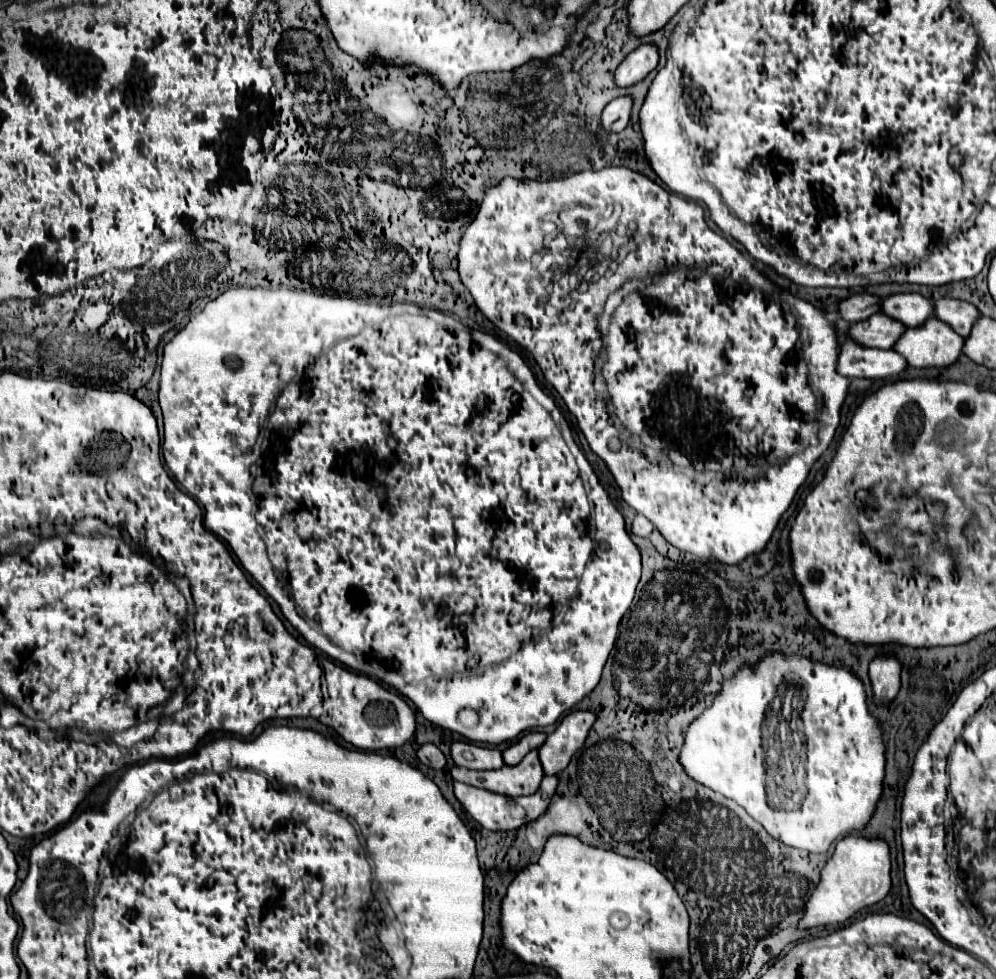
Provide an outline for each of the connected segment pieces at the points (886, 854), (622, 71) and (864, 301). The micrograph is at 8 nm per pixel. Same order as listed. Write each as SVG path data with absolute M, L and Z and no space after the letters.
M848 834L836 842L834 852L826 860L820 882L806 902L804 916L798 922L800 930L842 924L858 910L880 902L890 890L890 848L882 838L864 838Z
M642 44L630 52L624 62L614 72L614 82L618 88L630 88L644 80L658 64L658 48L654 44Z
M854 294L838 304L838 314L848 320L850 324L856 324L860 320L866 320L868 316L876 314L876 304L880 302L878 296L870 294Z

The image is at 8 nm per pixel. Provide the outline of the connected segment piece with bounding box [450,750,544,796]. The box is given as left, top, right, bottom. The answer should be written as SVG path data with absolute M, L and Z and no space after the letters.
M528 752L520 764L516 766L502 766L500 770L464 770L452 768L452 778L476 788L484 788L504 796L528 796L534 794L544 778L542 764L538 760L538 752Z

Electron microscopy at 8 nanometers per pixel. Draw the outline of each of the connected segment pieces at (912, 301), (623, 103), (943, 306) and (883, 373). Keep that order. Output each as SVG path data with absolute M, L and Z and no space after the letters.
M892 294L880 302L880 312L912 328L932 316L932 302L920 294Z
M618 96L616 100L612 100L604 112L602 112L602 128L606 134L616 134L622 132L628 124L630 118L630 108L632 108L632 100L630 96Z
M940 298L934 302L934 318L948 324L956 334L960 334L964 338L972 330L972 324L978 316L980 316L980 312L970 302L964 302L964 300Z
M844 340L840 344L840 354L836 360L836 372L840 376L850 378L890 378L898 376L908 364L904 364L902 356L890 350L876 350L876 348L856 348L856 344L848 344Z

